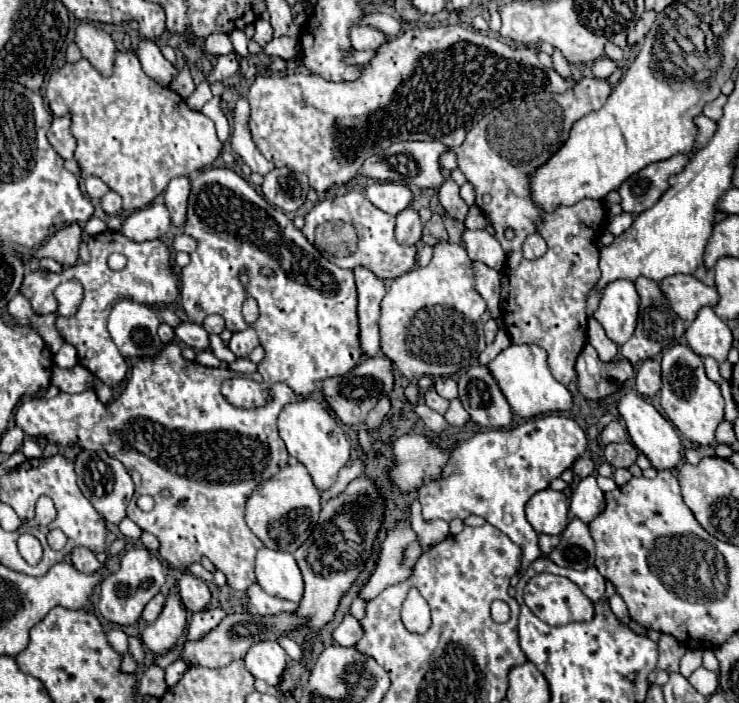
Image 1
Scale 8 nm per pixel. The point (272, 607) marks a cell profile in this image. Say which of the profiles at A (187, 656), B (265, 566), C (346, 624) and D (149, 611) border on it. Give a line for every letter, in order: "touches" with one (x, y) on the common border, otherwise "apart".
A: touches (268, 615)
B: touches (275, 596)
C: apart
D: apart

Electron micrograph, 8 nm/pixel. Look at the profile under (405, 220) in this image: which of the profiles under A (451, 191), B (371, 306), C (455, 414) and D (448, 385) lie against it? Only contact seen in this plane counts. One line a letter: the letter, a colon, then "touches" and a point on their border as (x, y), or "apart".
A: apart
B: apart
C: apart
D: apart

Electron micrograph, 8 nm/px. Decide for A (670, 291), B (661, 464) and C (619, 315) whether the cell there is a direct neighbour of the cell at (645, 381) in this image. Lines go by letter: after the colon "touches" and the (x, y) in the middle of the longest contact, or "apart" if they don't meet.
A: apart
B: touches (642, 395)
C: apart

